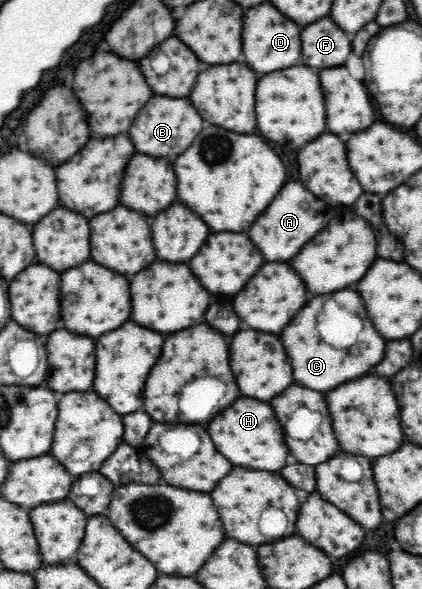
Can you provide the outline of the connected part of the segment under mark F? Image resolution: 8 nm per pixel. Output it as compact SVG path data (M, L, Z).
M328 17L304 29L304 63L310 67L336 67L348 61L352 39Z

